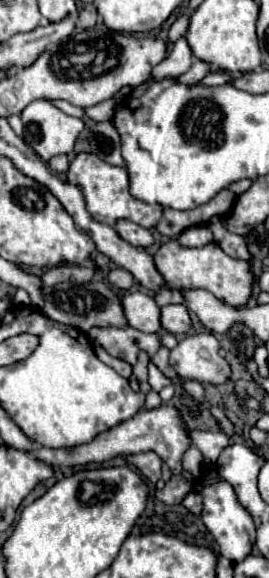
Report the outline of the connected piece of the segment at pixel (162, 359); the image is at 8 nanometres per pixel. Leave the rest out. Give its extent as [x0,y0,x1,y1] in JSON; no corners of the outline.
[152,346,176,378]

